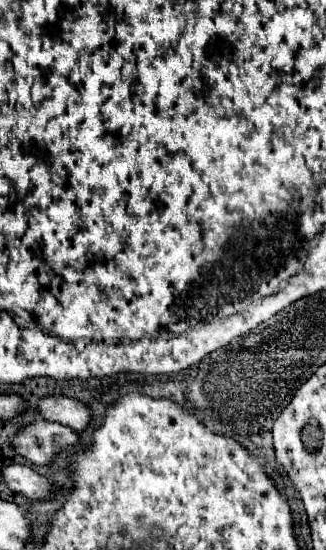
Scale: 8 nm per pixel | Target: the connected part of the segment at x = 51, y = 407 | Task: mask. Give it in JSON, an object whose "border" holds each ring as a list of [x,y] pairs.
{"border":[[[66,395],[46,397],[38,403],[38,409],[46,421],[58,421],[62,425],[72,427],[78,433],[90,425],[90,417],[92,417],[90,407],[84,401]]]}

